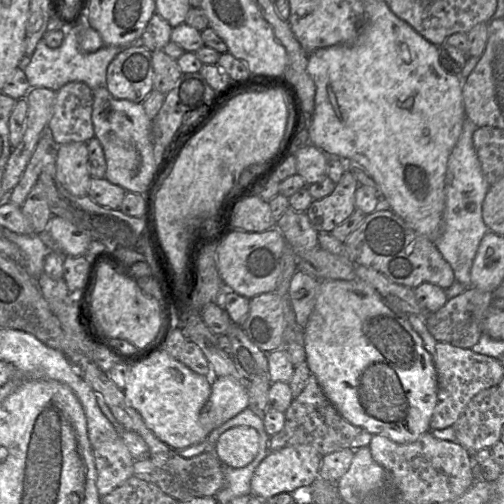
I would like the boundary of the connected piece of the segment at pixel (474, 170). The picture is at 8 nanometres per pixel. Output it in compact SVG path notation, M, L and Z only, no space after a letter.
M465 117L462 133L453 148L445 178L443 230L433 243L453 269L455 281L471 286L470 270L483 236L489 231L482 217L482 203L490 188L473 146L473 133L478 127Z

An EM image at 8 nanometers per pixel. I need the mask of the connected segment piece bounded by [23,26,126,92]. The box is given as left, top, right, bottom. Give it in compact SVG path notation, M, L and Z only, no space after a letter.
M81 26L65 30L65 38L60 47L49 48L40 40L35 48L29 64L23 70L30 88L47 88L57 92L70 82L83 82L90 89L106 87L107 68L112 60L126 47L103 46L96 52L84 54L78 48Z

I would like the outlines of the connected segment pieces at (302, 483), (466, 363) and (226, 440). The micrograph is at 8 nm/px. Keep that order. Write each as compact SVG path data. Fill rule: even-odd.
M299 444L270 451L256 468L250 482L251 494L266 501L280 493L292 493L301 487L310 487L319 477L322 456L311 445Z
M437 342L435 353L437 404L430 420L430 430L451 427L476 394L498 384L503 377L503 368L499 359L474 353L471 349L462 349L448 343Z
M238 426L222 433L214 444L214 454L222 465L243 468L259 451L259 435L254 428Z

